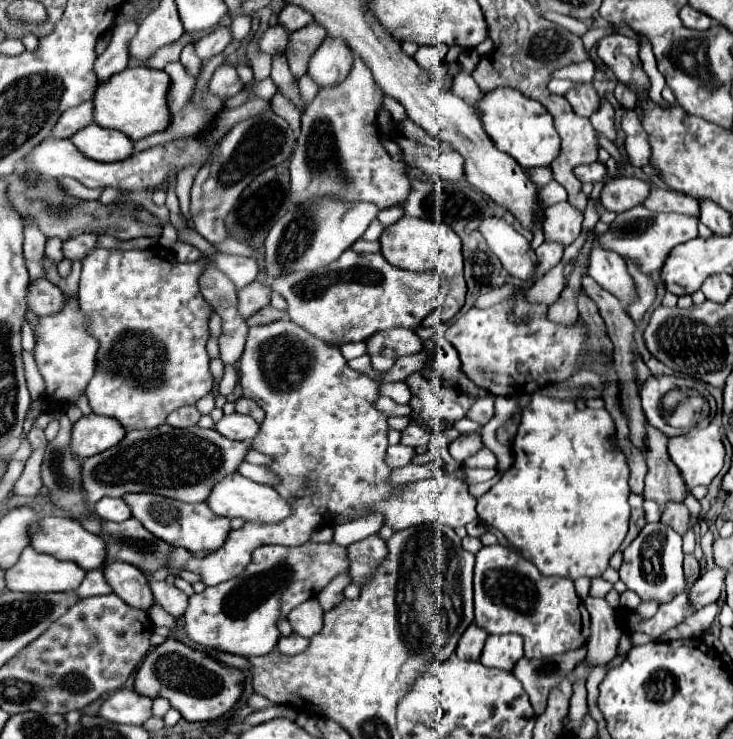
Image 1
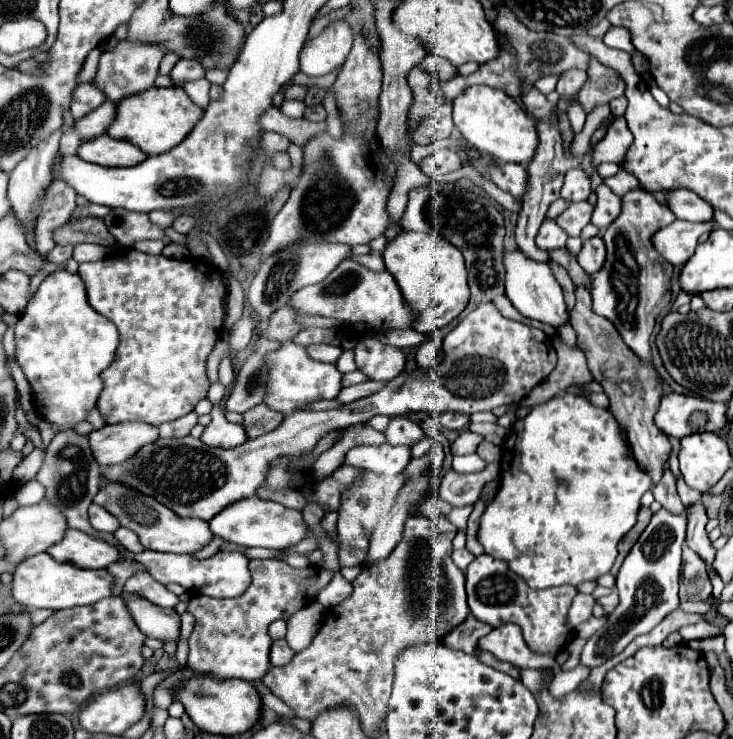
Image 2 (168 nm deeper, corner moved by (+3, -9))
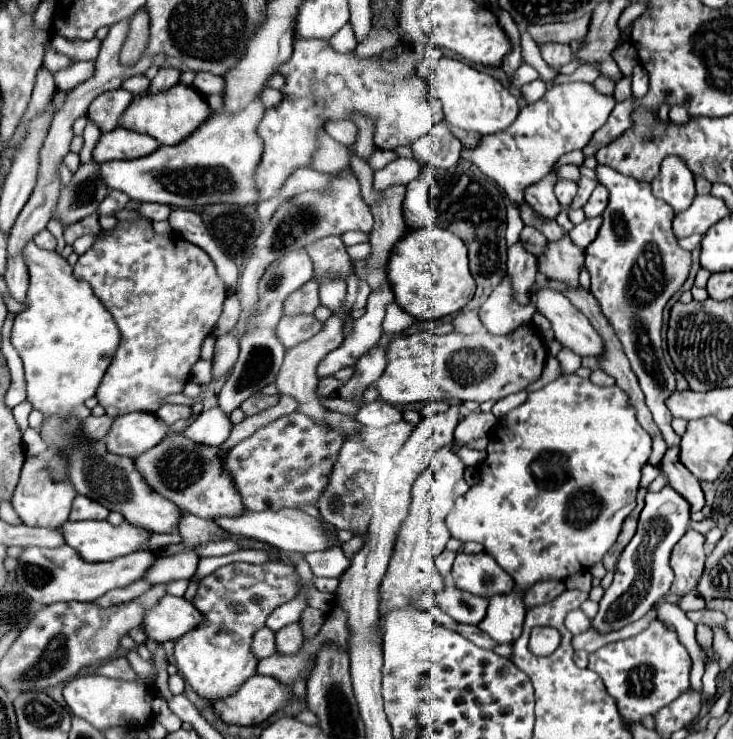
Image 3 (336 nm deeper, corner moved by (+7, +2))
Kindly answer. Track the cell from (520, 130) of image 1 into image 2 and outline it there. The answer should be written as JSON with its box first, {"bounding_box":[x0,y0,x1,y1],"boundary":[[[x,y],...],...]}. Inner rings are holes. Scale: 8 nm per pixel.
{"bounding_box":[453,85,537,163],"boundary":[[[487,85],[469,87],[463,95],[453,99],[453,121],[469,145],[501,161],[529,163],[533,151],[537,151],[537,123],[533,123],[533,117],[521,107],[521,103],[505,91]]]}

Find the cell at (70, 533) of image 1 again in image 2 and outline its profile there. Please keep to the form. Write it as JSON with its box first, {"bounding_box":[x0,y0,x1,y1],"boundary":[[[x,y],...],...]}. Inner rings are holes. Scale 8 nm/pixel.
{"bounding_box":[47,529,119,569],"boundary":[[[67,529],[63,539],[47,549],[49,555],[57,561],[73,563],[81,569],[105,569],[109,563],[117,561],[119,553],[113,545],[93,539],[83,531]]]}

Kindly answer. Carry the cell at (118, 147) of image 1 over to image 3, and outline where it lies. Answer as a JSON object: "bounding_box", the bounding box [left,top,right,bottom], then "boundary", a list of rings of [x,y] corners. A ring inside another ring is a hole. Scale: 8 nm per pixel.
{"bounding_box":[93,126,161,164],"boundary":[[[119,126],[113,132],[101,134],[93,150],[93,158],[99,164],[109,160],[135,160],[141,156],[149,156],[149,152],[155,152],[159,146],[161,144],[155,138]]]}

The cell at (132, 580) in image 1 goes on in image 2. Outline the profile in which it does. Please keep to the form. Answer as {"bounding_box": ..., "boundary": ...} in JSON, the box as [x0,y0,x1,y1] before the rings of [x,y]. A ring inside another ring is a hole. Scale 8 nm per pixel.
{"bounding_box":[121,595,181,641],"boundary":[[[121,595],[125,601],[125,607],[129,607],[129,613],[133,615],[133,621],[147,637],[157,637],[163,641],[177,641],[179,639],[179,627],[181,619],[175,613],[175,609],[163,609],[147,599],[141,599],[141,595]]]}

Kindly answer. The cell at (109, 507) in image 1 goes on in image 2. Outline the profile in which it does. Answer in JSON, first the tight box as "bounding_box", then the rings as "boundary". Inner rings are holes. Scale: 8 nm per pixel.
{"bounding_box":[89,505,121,533],"boundary":[[[101,505],[89,507],[89,521],[97,531],[107,531],[107,533],[115,533],[117,527],[121,527],[119,519],[115,515],[111,515],[109,511],[105,511],[105,507],[101,507]]]}

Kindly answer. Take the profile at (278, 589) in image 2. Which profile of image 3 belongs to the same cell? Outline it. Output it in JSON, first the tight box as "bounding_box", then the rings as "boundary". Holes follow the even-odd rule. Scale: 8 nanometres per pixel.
{"bounding_box":[175,562,301,704],"boundary":[[[283,562],[229,564],[199,582],[193,604],[203,614],[203,624],[181,636],[175,644],[175,664],[179,674],[197,696],[215,704],[235,694],[241,684],[255,674],[257,658],[251,654],[251,640],[265,626],[267,616],[281,604],[297,596],[301,578]]]}

